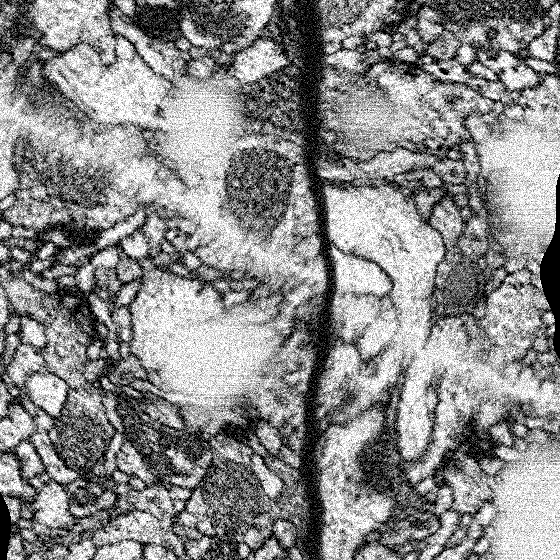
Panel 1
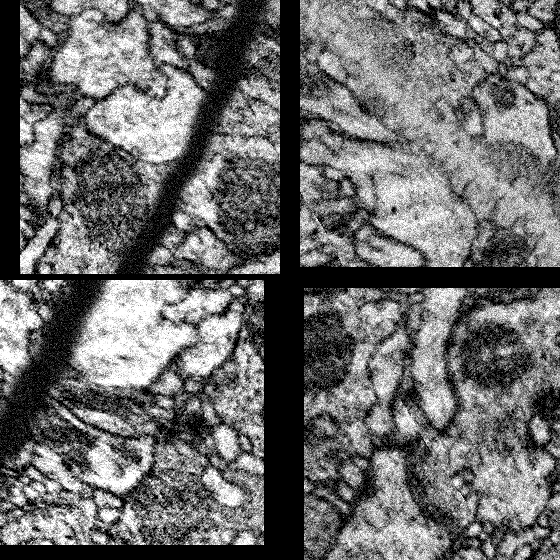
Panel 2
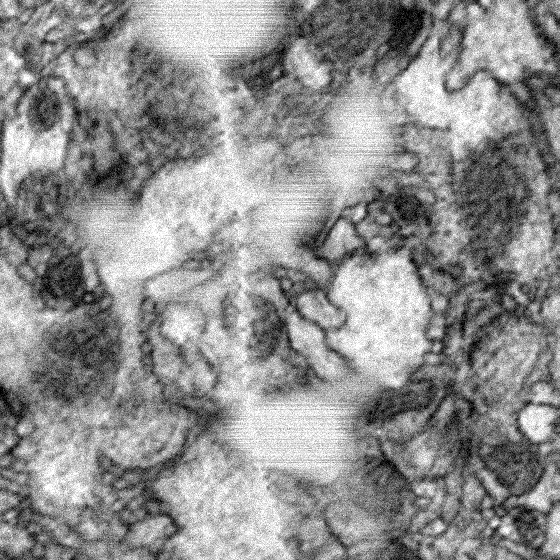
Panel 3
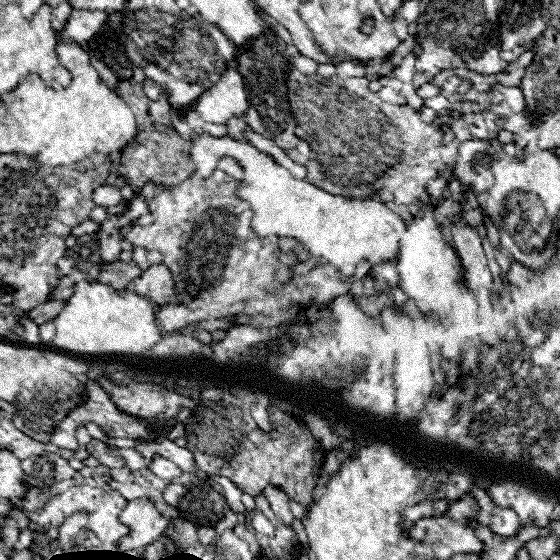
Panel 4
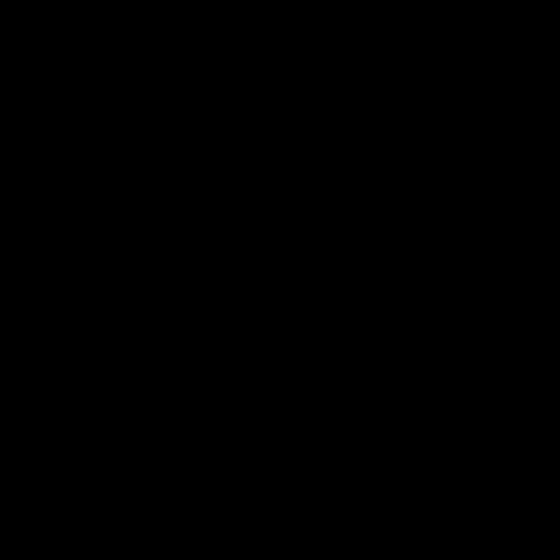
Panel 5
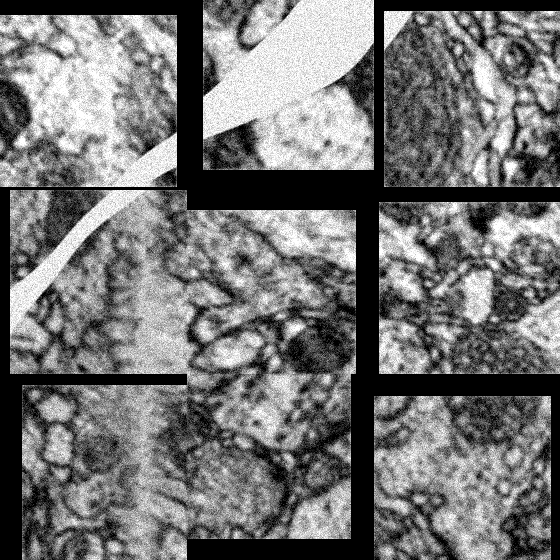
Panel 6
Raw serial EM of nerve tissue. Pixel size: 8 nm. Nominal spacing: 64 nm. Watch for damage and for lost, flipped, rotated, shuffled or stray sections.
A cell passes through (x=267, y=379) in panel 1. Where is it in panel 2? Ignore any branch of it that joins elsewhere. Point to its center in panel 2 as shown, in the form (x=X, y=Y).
(x=321, y=369)

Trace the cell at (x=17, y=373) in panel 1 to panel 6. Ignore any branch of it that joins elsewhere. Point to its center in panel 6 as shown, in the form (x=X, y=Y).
(x=58, y=408)

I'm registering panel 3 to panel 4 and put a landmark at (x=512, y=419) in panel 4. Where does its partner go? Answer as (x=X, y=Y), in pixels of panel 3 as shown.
(x=77, y=361)

